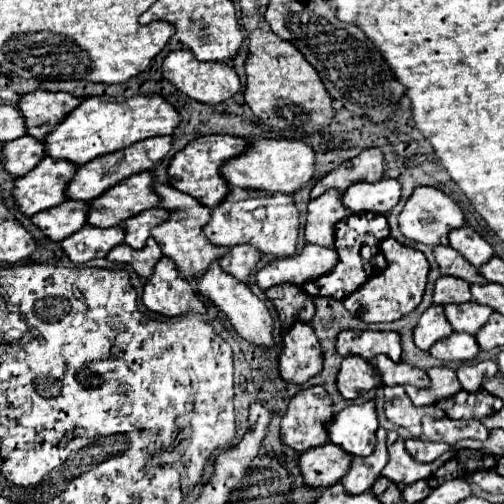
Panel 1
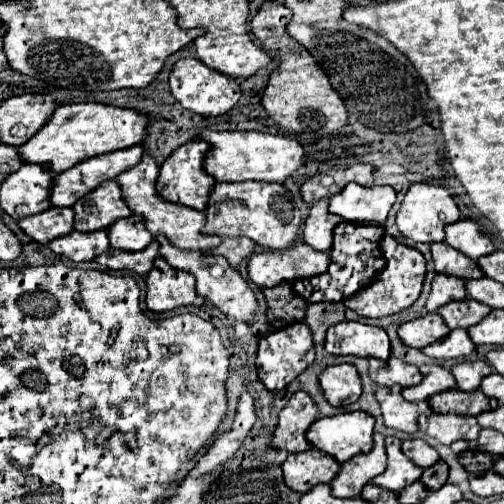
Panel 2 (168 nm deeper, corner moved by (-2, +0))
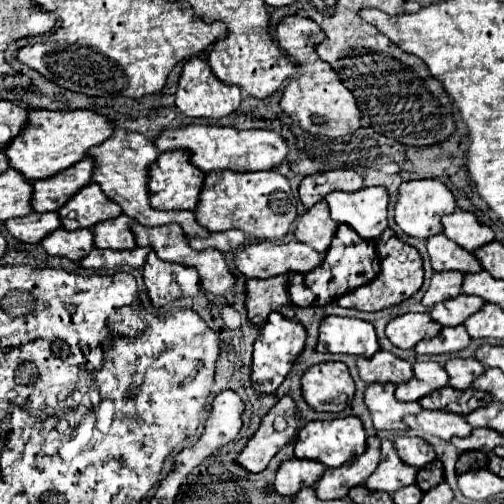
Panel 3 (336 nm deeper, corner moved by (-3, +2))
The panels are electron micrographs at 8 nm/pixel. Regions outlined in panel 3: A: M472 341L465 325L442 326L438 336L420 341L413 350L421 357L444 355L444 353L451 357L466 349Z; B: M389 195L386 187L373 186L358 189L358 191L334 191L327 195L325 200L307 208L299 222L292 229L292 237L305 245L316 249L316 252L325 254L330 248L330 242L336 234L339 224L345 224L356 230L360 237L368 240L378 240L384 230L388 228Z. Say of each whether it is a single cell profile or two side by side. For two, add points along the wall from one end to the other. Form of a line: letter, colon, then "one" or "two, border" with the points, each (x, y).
A: one
B: two, border (325, 200), (329, 215), (338, 224)

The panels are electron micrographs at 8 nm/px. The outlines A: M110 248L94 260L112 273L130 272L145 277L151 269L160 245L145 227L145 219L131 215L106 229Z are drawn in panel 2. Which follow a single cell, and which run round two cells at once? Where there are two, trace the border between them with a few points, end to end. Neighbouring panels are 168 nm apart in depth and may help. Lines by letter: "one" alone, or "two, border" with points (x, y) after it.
A: two, border (154, 240), (142, 250), (133, 251), (110, 248)

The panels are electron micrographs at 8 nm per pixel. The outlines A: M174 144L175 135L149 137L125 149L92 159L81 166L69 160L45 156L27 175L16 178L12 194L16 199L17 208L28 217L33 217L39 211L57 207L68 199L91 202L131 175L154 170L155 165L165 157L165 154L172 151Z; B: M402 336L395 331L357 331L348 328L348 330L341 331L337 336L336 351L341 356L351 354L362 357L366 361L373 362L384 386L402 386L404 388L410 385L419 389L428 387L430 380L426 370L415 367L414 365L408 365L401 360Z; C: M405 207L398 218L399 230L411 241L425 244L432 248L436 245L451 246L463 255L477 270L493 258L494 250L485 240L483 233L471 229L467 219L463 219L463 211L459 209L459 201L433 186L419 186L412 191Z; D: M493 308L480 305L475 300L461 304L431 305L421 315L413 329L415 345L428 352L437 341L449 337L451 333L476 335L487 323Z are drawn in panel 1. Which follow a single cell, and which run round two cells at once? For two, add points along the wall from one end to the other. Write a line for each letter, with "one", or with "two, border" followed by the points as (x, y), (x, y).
A: two, border (78, 166), (65, 191), (68, 198)
B: two, border (373, 361), (379, 353), (386, 354), (393, 360), (401, 361)
C: two, border (467, 223), (454, 228), (448, 234), (450, 245)
D: two, border (444, 306), (445, 318), (454, 331)

